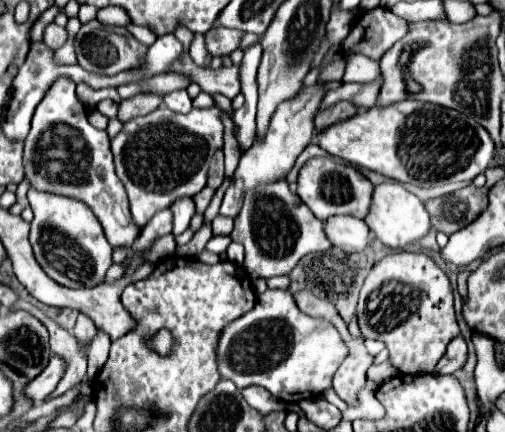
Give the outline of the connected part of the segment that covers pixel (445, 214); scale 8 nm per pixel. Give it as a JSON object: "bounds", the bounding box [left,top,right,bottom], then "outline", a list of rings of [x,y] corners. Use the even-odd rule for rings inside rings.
{"bounds":[425,184,487,234],"outline":[[[469,184],[457,192],[425,200],[425,208],[431,214],[431,226],[435,230],[453,234],[473,222],[477,214],[487,208],[487,188]]]}

